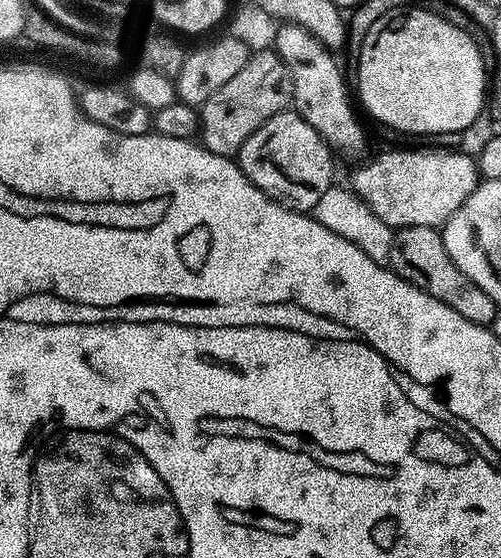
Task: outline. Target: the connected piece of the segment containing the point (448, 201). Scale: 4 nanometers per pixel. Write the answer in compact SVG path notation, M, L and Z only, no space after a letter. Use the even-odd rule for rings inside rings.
M403 148L400 152L383 152L372 160L366 160L364 159L364 164L352 174L350 191L392 230L409 226L433 228L446 224L481 180L476 161L472 157L470 160L463 152L438 152L435 148Z

